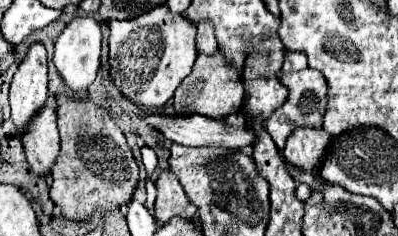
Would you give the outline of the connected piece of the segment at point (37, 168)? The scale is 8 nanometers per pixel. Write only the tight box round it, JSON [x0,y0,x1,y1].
[21,105,61,179]

